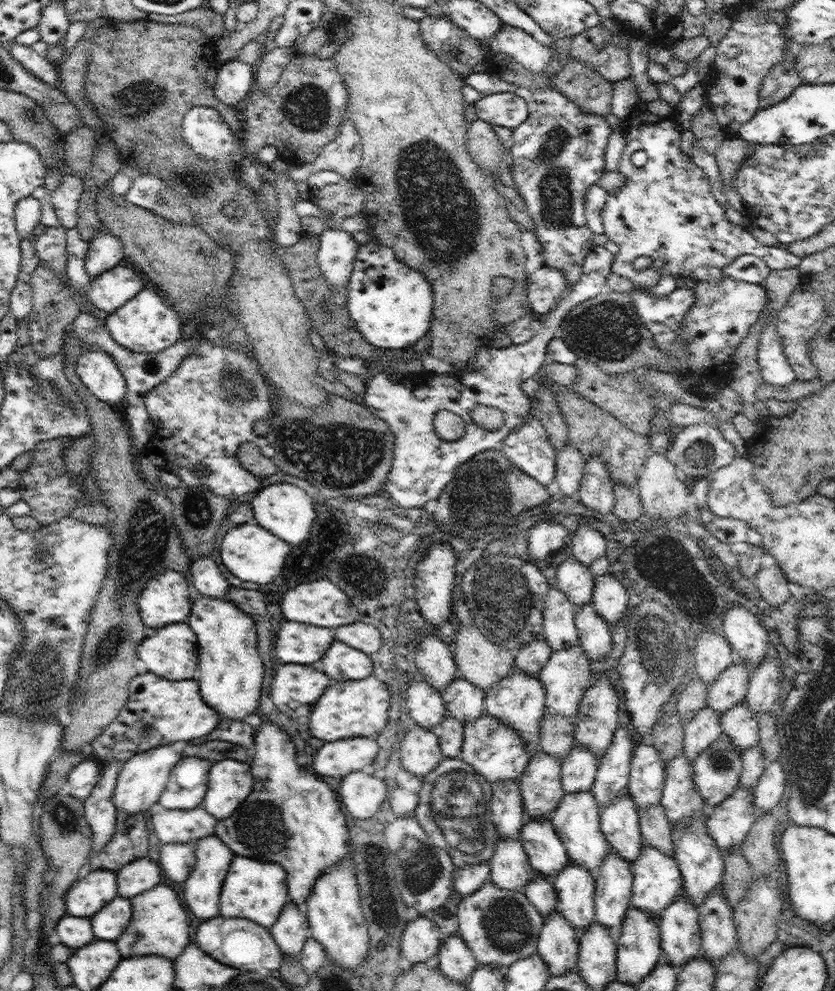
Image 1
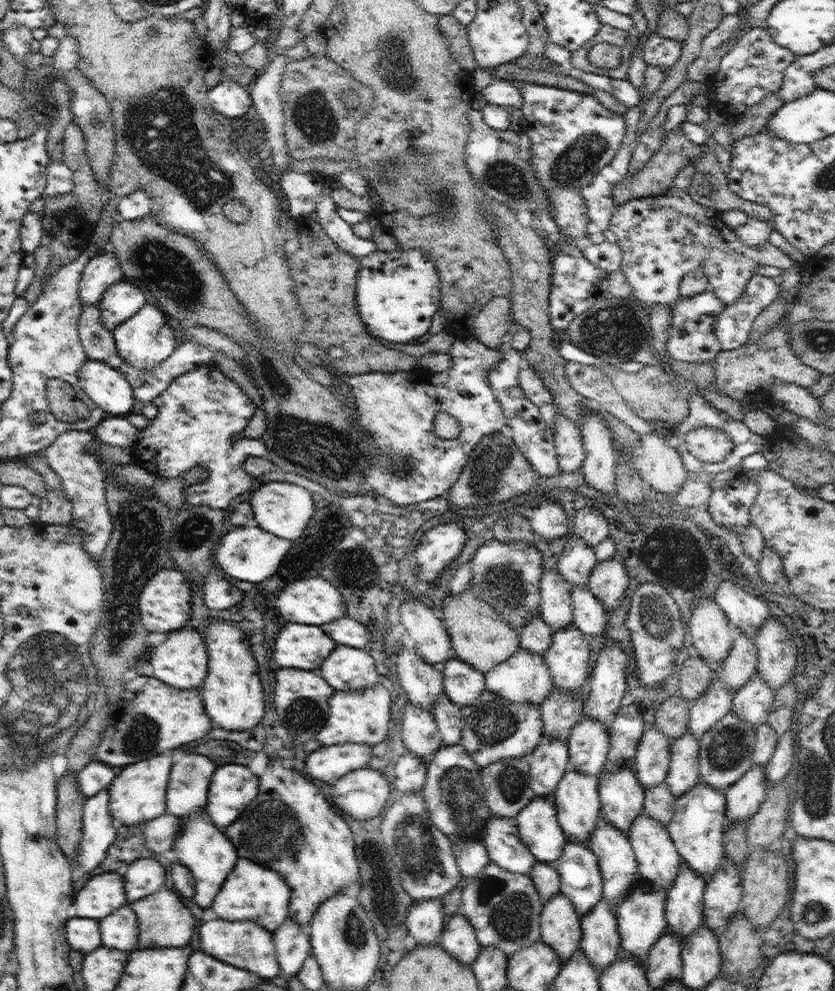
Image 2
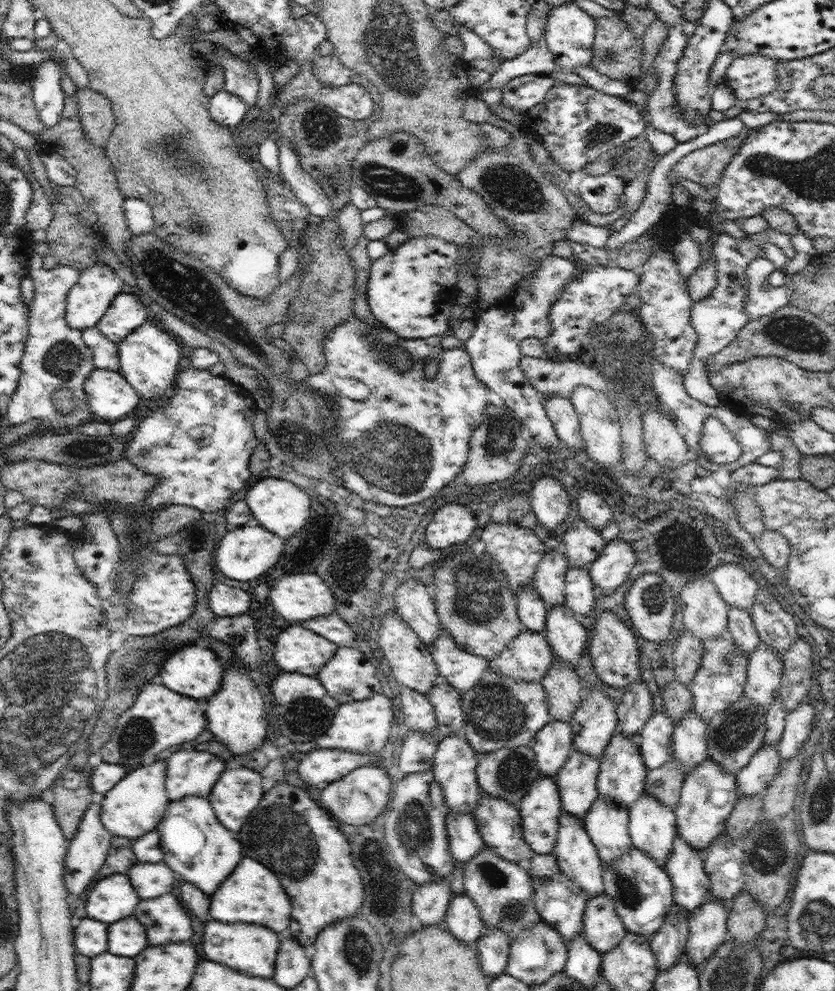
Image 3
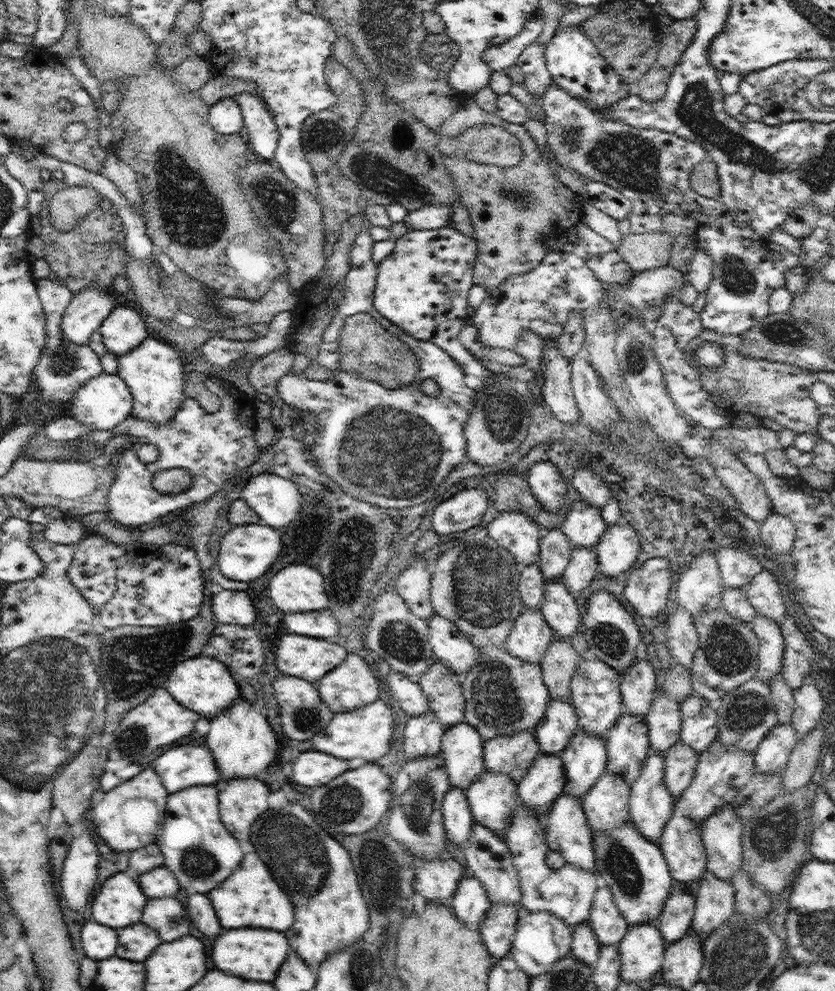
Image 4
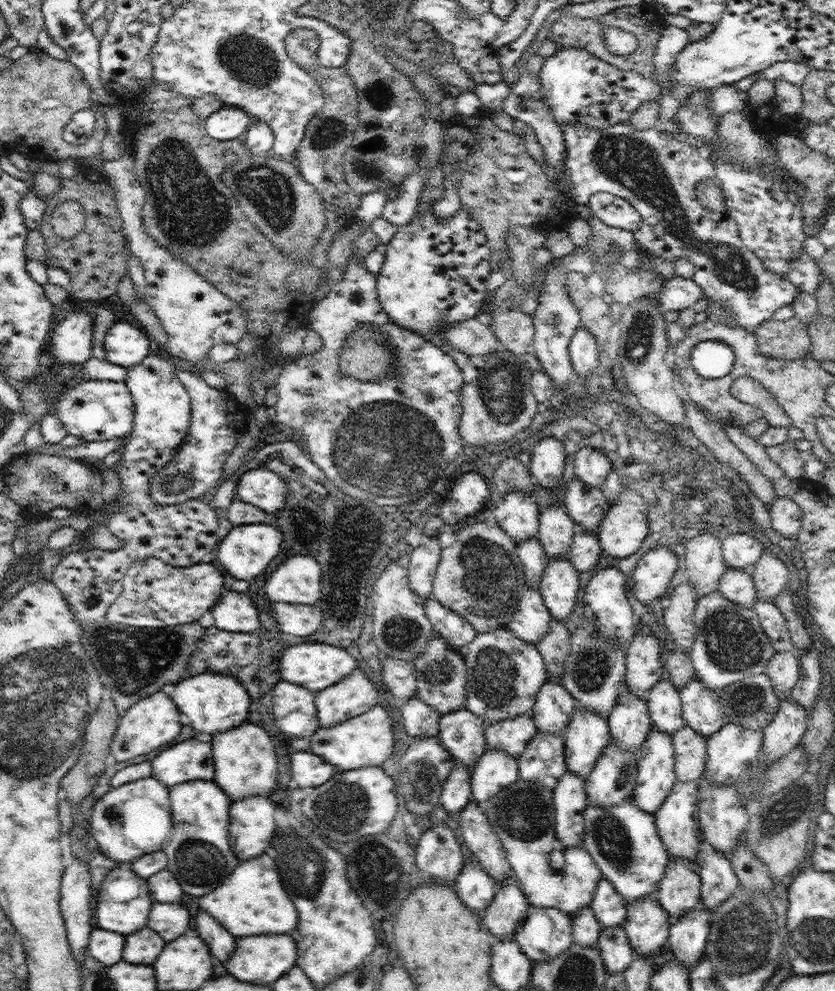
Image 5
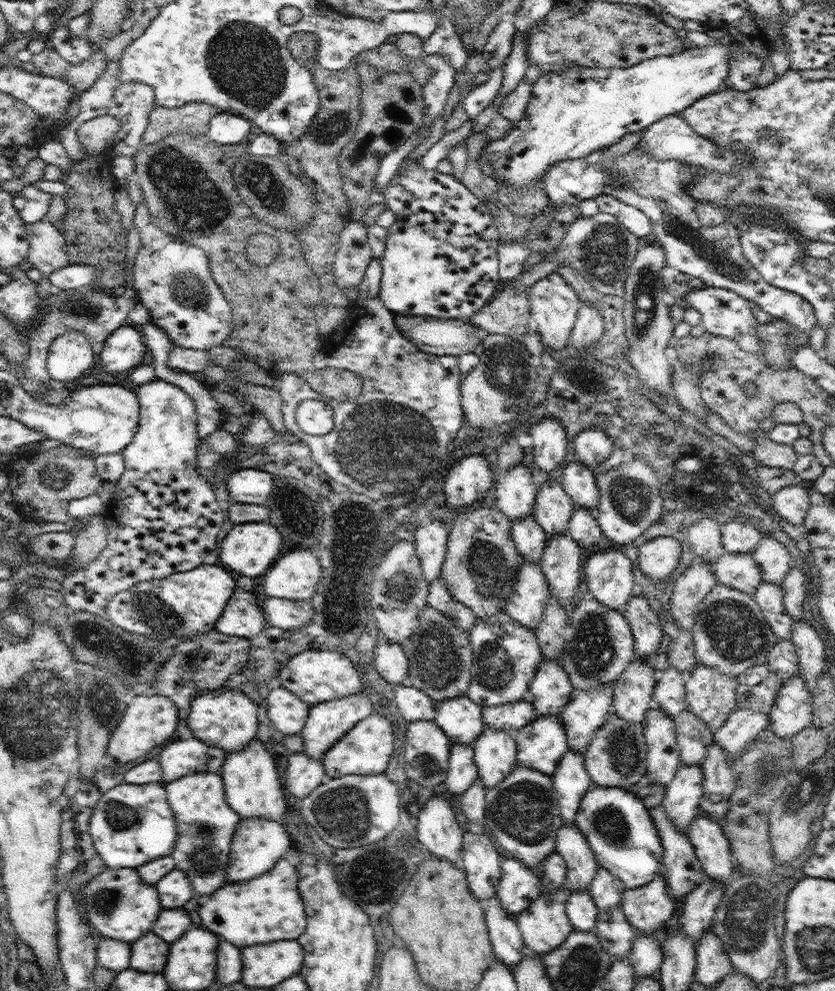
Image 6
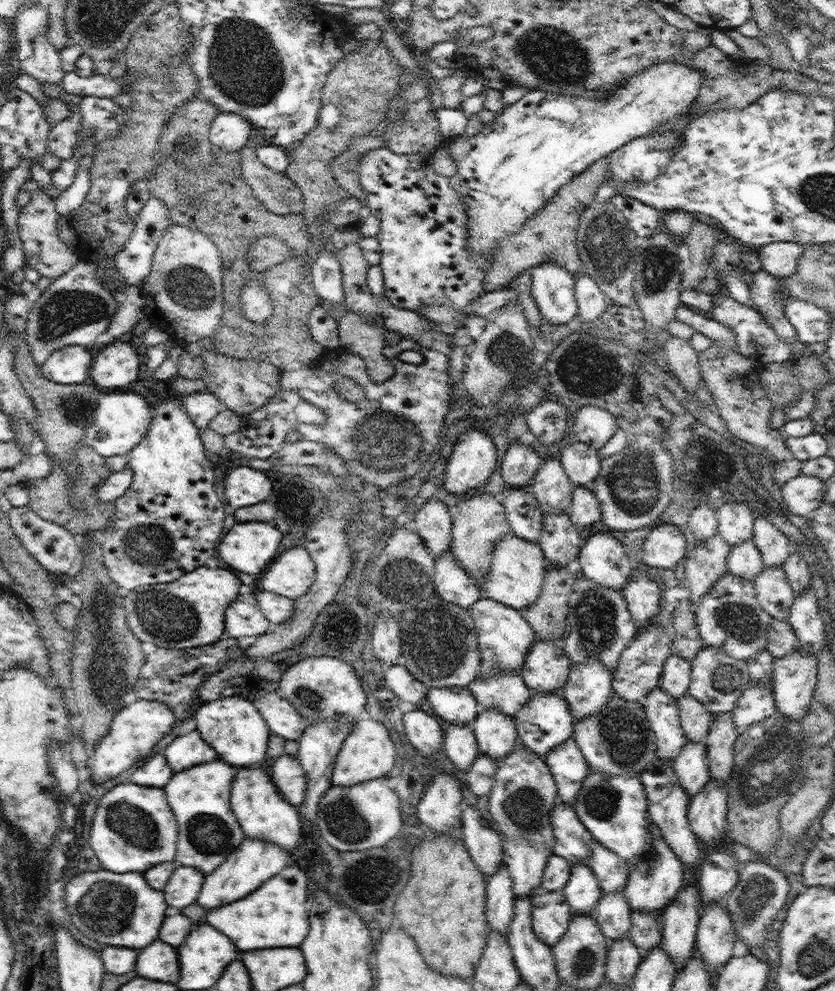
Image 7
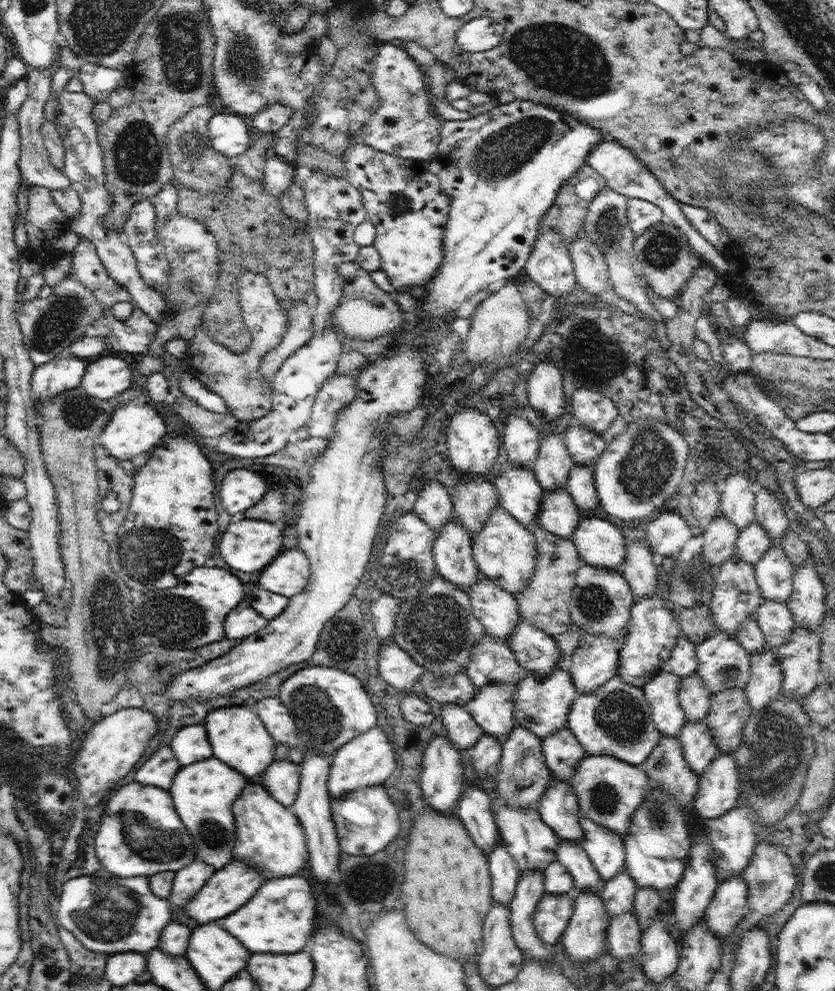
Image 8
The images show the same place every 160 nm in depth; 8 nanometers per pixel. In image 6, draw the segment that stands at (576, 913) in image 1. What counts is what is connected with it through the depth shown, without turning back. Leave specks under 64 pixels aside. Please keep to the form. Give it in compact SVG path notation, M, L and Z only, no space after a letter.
M566 751L554 769L552 780L564 823L574 823L582 797L592 788L584 754Z

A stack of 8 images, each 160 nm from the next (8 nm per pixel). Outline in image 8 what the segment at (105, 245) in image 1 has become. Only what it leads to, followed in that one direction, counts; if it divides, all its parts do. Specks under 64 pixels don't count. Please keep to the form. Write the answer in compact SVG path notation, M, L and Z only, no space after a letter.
M64 354L56 356L50 362L37 366L31 376L31 385L35 399L35 423L40 433L43 423L43 404L47 400L71 388L80 386L88 363L84 359Z

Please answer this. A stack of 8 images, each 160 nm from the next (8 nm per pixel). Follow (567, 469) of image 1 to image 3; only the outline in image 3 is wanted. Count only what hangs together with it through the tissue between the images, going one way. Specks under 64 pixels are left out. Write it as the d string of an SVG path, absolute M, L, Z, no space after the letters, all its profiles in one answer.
M552 395L543 398L543 405L559 440L574 452L582 449L583 438L581 437L579 418L571 399Z

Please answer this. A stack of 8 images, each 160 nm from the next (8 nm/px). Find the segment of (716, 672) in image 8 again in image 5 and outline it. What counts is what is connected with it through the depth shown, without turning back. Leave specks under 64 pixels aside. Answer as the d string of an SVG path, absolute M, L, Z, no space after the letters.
M692 679L680 690L685 724L703 737L710 737L725 724L719 692L710 690L700 679Z

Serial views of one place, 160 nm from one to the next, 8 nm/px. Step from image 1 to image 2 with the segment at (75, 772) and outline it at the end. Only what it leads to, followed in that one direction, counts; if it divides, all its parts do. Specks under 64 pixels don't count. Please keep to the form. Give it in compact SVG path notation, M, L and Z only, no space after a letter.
M94 759L78 771L77 783L79 789L89 798L110 786L116 777L117 769Z

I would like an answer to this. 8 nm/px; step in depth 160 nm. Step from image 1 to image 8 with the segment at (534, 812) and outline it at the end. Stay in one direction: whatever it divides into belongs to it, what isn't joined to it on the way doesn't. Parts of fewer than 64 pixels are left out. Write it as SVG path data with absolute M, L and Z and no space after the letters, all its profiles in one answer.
M521 620L512 631L509 638L510 648L513 650L518 664L525 670L525 676L538 675L547 677L554 669L564 665L560 660L560 649L551 634L536 628L532 623Z

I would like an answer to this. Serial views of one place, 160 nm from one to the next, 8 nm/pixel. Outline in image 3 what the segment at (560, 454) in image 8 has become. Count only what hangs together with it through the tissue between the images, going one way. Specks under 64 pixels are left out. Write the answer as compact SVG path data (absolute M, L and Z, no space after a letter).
M562 548L549 550L543 556L533 576L532 585L540 598L544 600L546 608L554 608L556 604L564 604L565 600L565 572L569 569L569 562Z

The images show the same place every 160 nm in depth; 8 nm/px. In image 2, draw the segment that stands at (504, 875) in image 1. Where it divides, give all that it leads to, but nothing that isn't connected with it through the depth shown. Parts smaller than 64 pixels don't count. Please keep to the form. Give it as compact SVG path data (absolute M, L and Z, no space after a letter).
M491 815L482 842L487 848L489 860L495 865L511 873L530 875L536 862L535 856L520 840L515 820Z

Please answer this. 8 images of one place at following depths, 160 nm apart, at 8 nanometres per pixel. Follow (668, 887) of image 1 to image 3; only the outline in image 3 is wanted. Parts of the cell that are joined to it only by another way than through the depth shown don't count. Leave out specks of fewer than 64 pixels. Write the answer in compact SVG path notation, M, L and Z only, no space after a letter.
M644 790L629 808L628 832L631 844L664 868L677 835L674 808Z

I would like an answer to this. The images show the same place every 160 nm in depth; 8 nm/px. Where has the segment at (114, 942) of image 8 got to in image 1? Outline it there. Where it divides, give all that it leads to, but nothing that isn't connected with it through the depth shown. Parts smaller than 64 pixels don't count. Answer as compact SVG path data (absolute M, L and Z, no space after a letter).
M98 869L89 870L87 875L83 874L77 879L75 886L65 894L66 914L80 917L92 917L117 895L117 873L111 870Z

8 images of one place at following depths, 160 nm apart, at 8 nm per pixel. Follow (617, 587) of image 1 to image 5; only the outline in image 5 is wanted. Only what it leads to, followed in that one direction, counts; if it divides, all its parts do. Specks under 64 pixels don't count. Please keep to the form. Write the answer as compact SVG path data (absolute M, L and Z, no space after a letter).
M630 486L623 488L618 502L609 505L608 514L595 531L604 554L626 558L640 548L648 536L648 509L642 492Z

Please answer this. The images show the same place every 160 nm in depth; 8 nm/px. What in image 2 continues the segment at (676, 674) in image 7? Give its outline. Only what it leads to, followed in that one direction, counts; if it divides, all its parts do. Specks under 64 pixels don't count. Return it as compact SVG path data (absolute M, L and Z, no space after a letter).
M656 727L644 731L632 767L644 790L664 782L671 761L668 735Z

